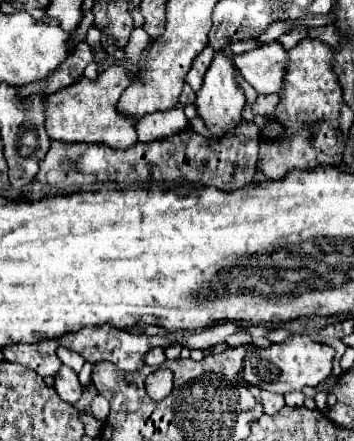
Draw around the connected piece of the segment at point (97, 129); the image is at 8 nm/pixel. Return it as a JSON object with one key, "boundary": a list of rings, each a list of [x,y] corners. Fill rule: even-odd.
{"boundary":[[[115,64],[105,68],[97,80],[87,80],[87,78],[79,78],[73,86],[63,88],[55,94],[49,94],[43,100],[43,108],[45,108],[45,130],[49,134],[51,140],[59,140],[65,144],[73,144],[73,142],[101,142],[107,144],[111,148],[129,148],[133,146],[133,142],[137,142],[137,132],[135,132],[135,120],[123,118],[115,108],[117,108],[117,100],[123,94],[123,90],[127,88],[127,84],[131,84],[133,74],[127,72],[123,66]]]}

